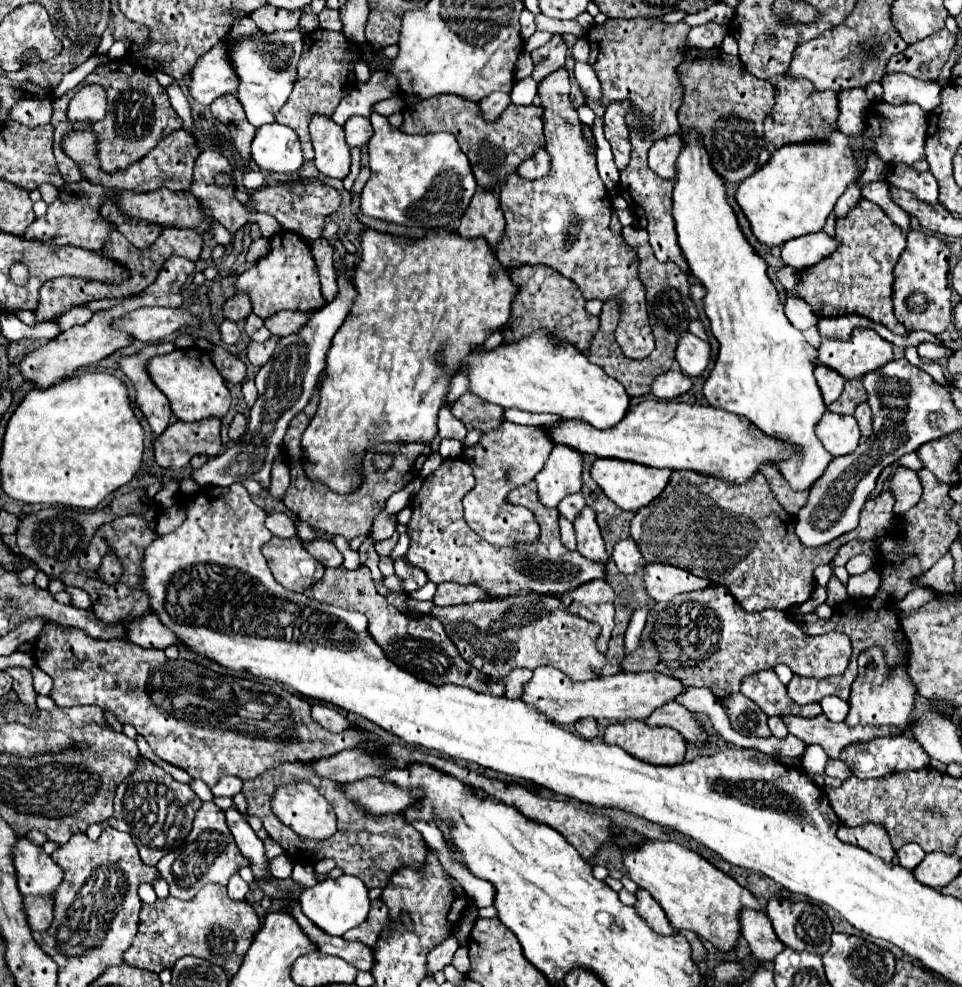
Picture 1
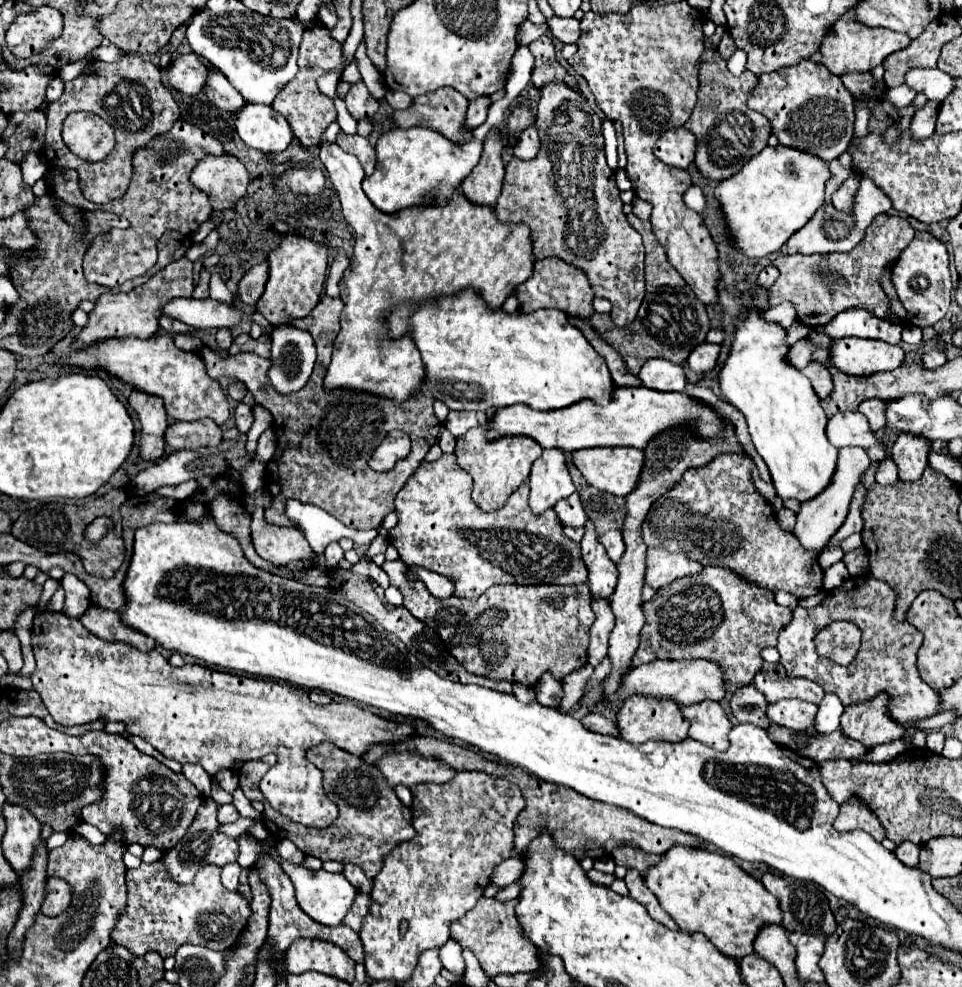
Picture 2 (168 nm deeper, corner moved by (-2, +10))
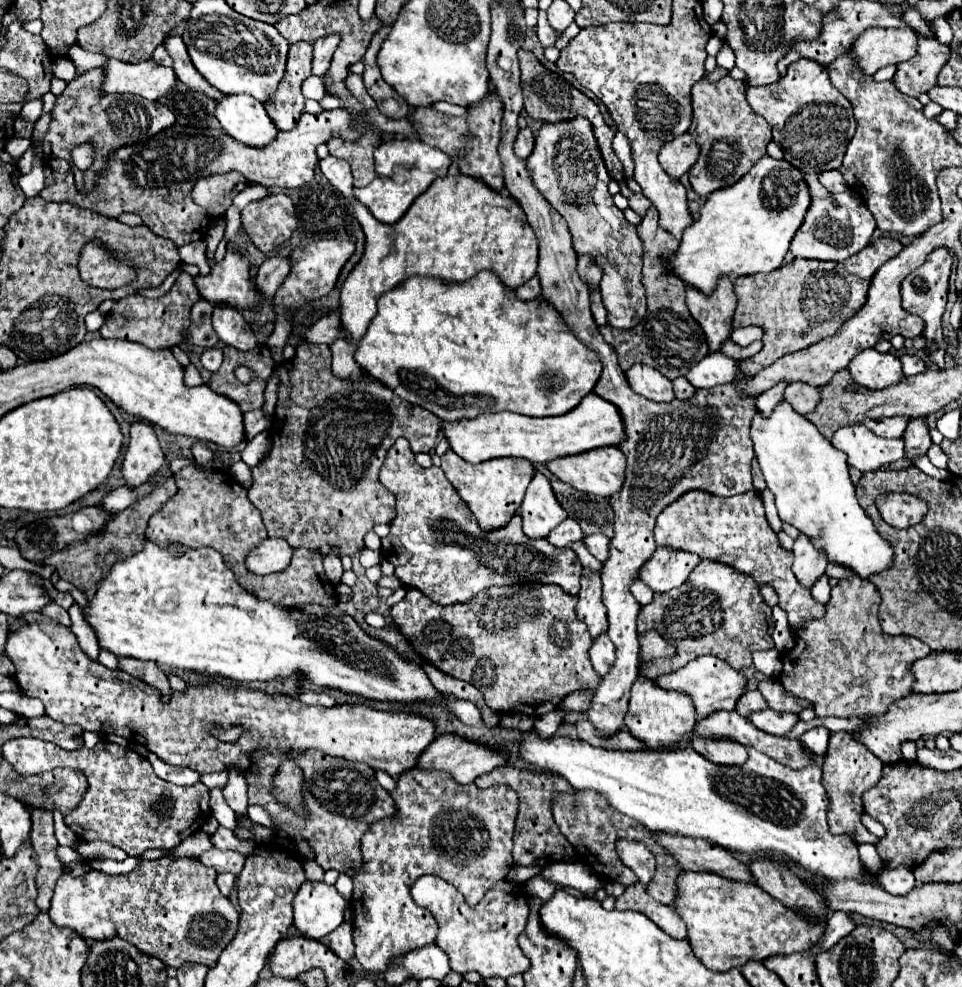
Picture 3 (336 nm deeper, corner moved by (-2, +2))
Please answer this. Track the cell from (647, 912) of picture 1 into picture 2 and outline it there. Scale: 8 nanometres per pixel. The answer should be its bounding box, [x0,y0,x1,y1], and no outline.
[626,870,678,930]

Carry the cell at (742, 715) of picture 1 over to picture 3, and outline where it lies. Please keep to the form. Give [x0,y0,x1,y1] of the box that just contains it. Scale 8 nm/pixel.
[736,690,768,718]

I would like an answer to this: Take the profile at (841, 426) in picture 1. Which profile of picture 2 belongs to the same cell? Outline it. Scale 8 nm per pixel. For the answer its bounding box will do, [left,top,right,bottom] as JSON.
[826,412,886,462]

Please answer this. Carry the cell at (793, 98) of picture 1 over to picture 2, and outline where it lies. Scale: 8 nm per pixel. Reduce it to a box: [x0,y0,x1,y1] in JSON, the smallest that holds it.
[748,60,854,162]

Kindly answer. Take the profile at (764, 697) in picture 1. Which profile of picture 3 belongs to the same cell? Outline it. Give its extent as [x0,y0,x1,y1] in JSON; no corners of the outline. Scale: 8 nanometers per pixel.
[758,678,812,714]

